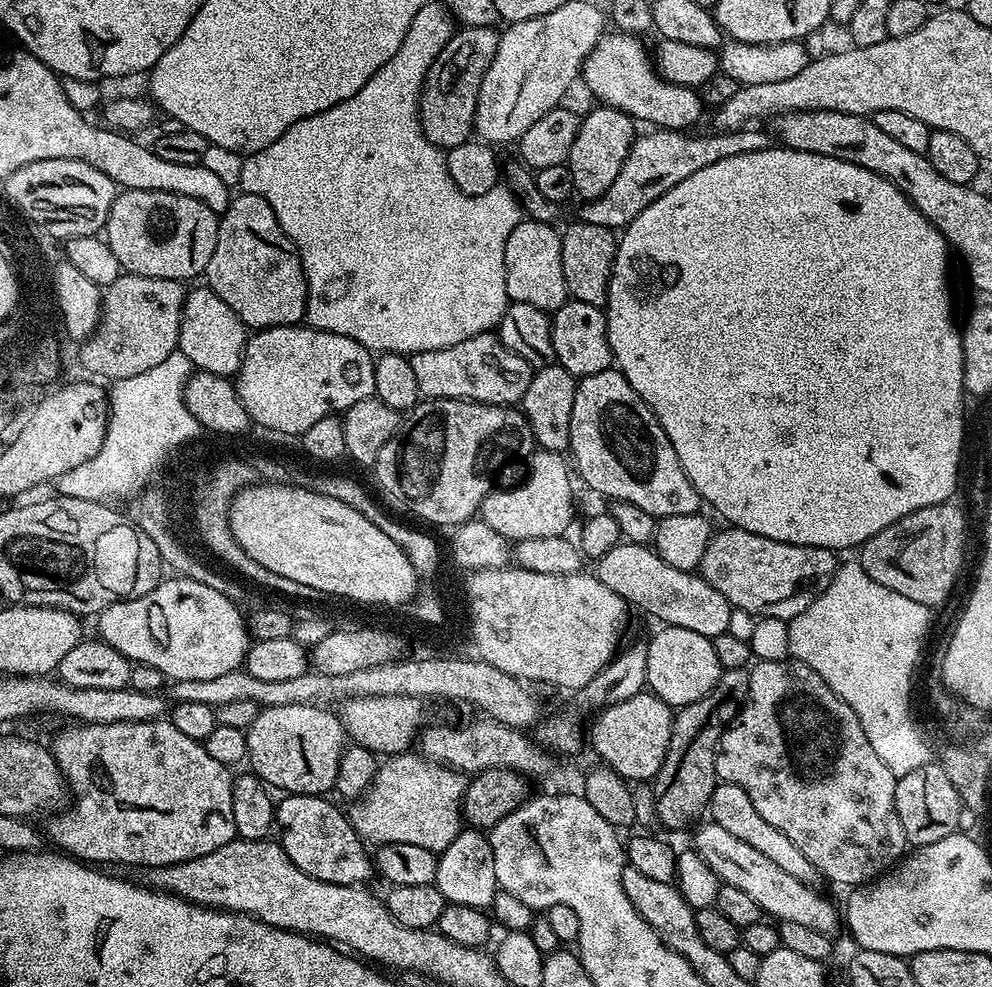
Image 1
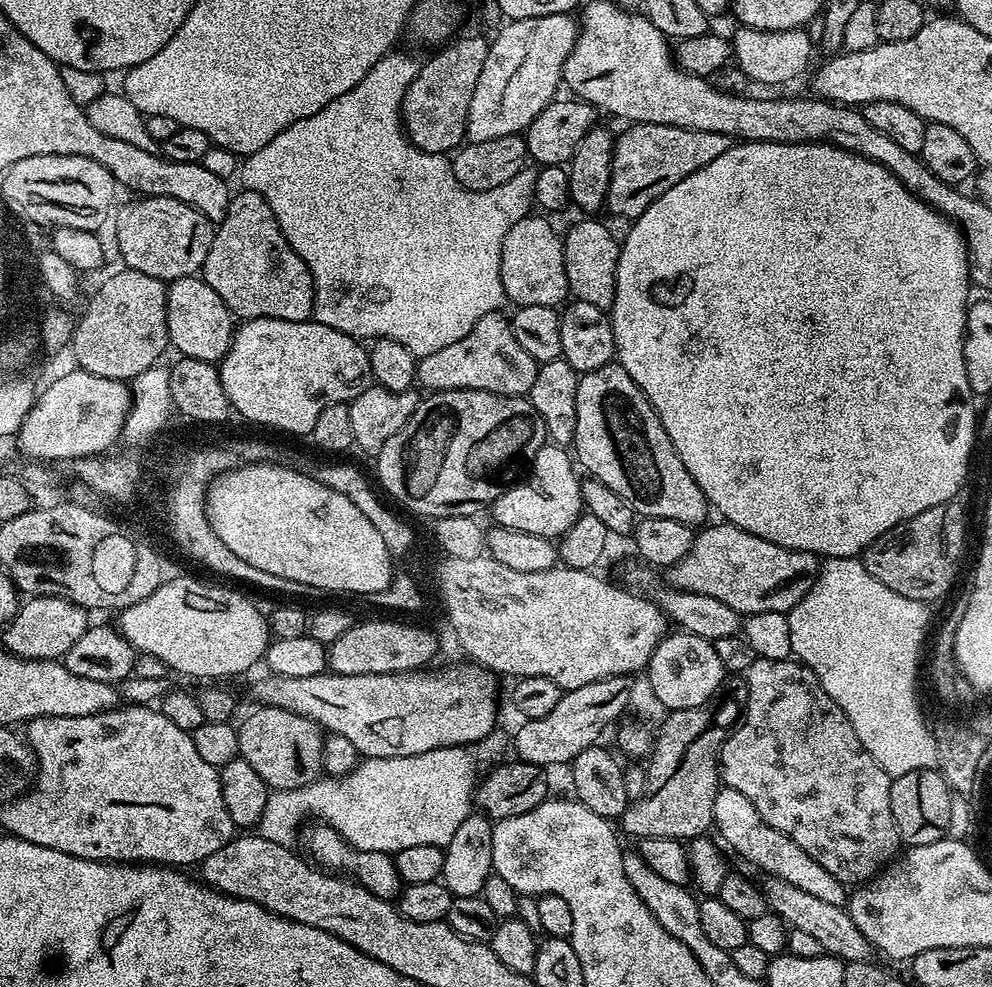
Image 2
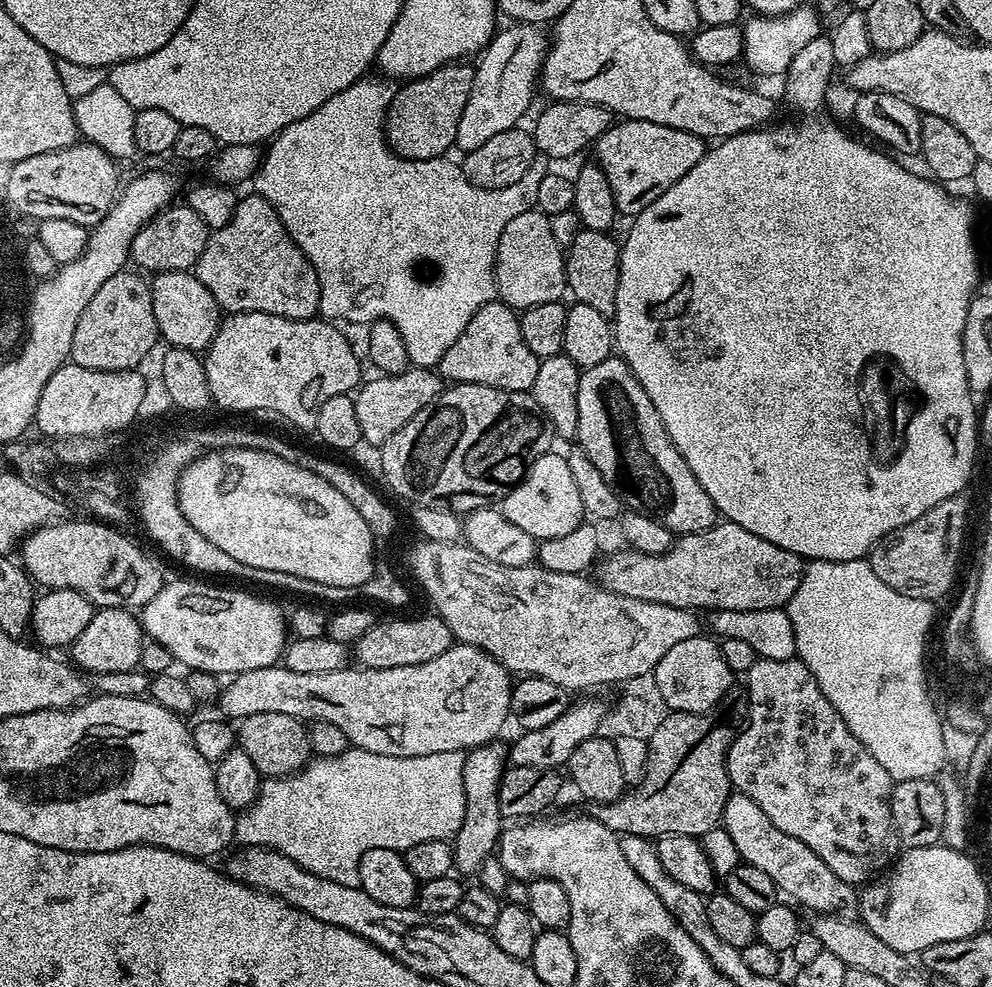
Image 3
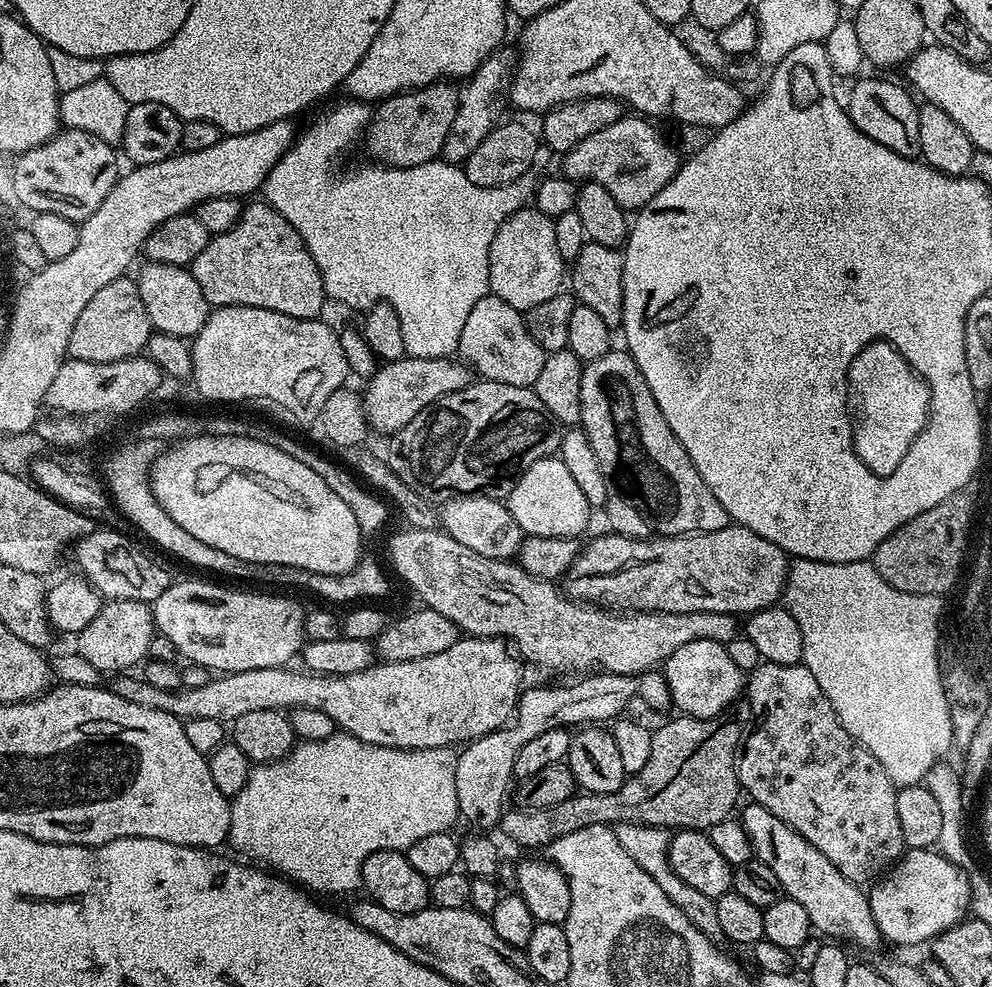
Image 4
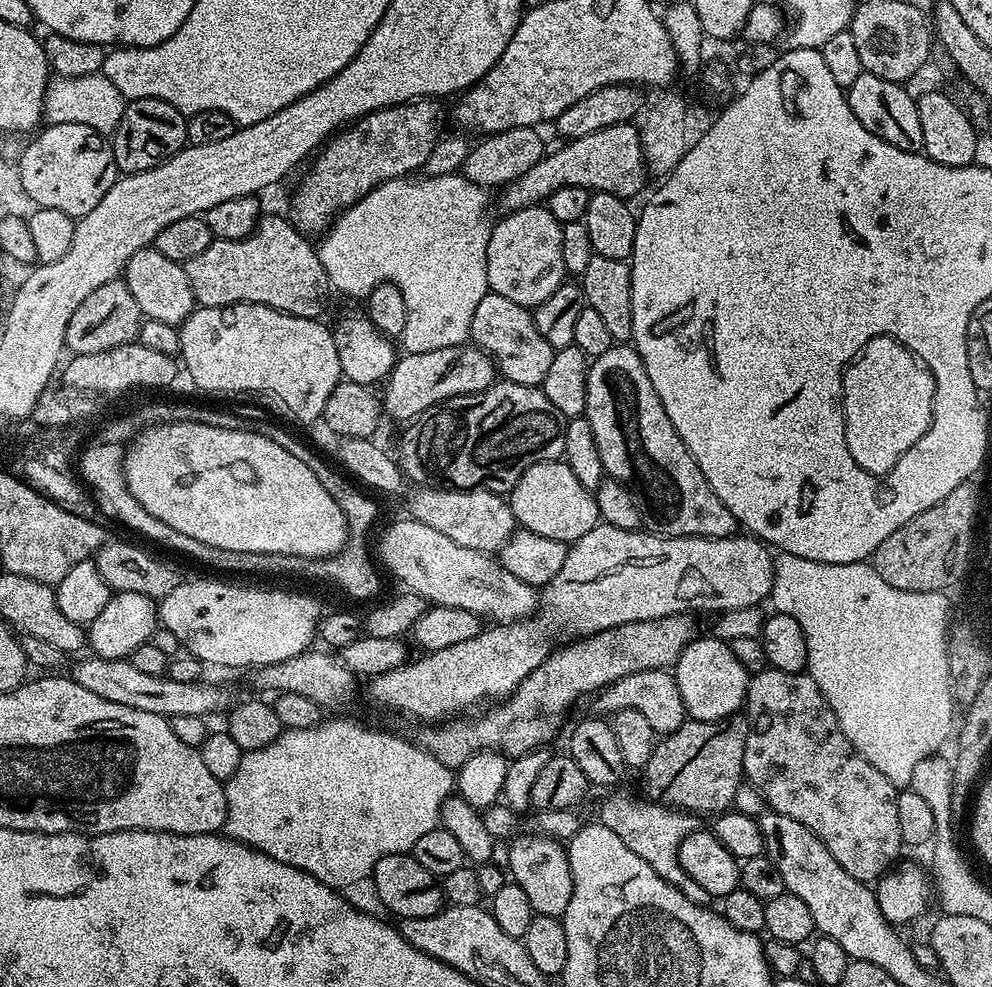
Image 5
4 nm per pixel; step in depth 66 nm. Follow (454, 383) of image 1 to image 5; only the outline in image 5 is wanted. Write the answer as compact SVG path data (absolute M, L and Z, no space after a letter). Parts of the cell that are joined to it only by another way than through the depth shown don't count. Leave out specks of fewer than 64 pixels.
M489 290L482 302L478 302L478 310L474 310L470 340L491 358L504 380L531 388L543 385L554 349L538 334L535 315L518 306L518 302L510 302L510 298L502 298L502 294Z

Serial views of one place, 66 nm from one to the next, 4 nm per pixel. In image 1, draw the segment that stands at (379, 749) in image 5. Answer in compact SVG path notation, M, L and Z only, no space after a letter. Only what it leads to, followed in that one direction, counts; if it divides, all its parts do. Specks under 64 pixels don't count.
M389 755L385 759L388 761L377 767L376 777L368 785L366 795L351 805L352 826L357 837L365 841L376 840L377 845L410 842L439 854L462 831L460 799L464 796L469 777L423 755L408 755Z

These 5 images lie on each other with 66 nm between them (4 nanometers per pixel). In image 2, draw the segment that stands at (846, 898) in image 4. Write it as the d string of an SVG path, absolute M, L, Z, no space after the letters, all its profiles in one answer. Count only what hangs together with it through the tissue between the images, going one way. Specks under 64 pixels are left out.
M721 787L720 793L714 798L712 822L715 831L720 831L719 839L729 849L732 847L742 859L749 860L750 863L757 864L762 871L768 872L764 874L790 882L790 886L798 886L798 890L814 894L814 898L819 898L821 902L839 905L845 903L846 885L838 878L834 878L834 874L818 866L818 862L814 862L814 858L810 858L810 854L806 854L806 850L798 846L798 842L786 838L785 833L770 827L758 814L758 810L754 810L750 798L738 794L738 790Z

